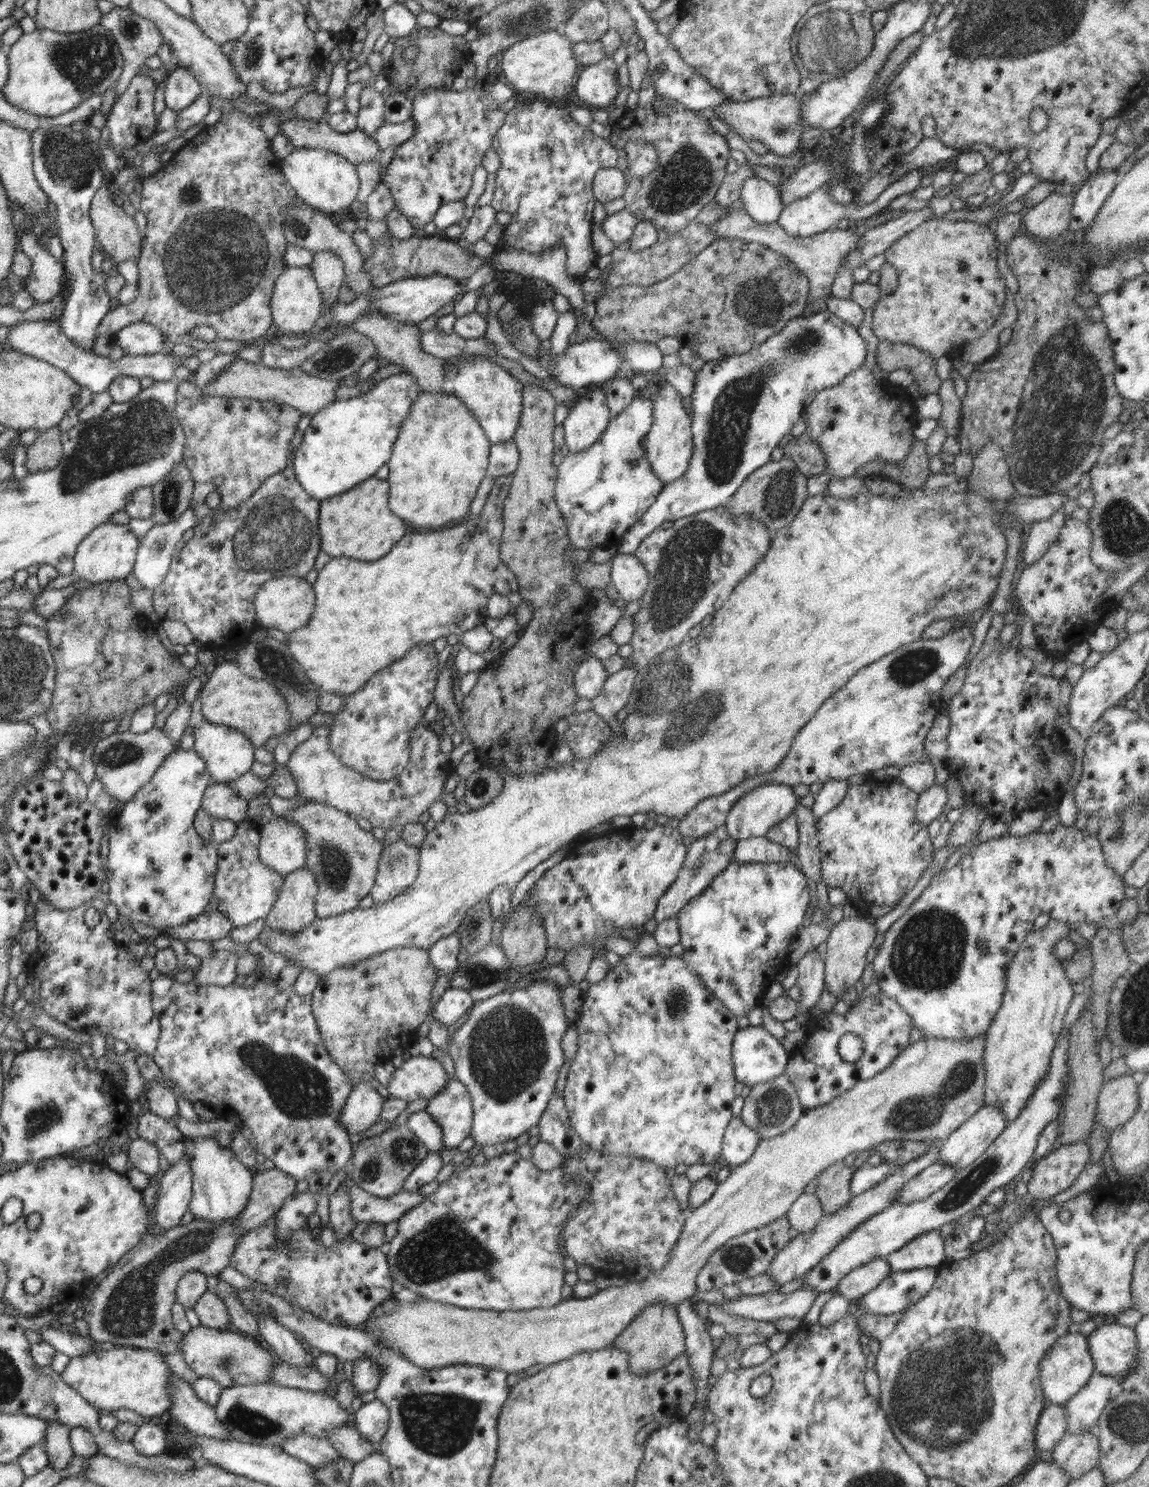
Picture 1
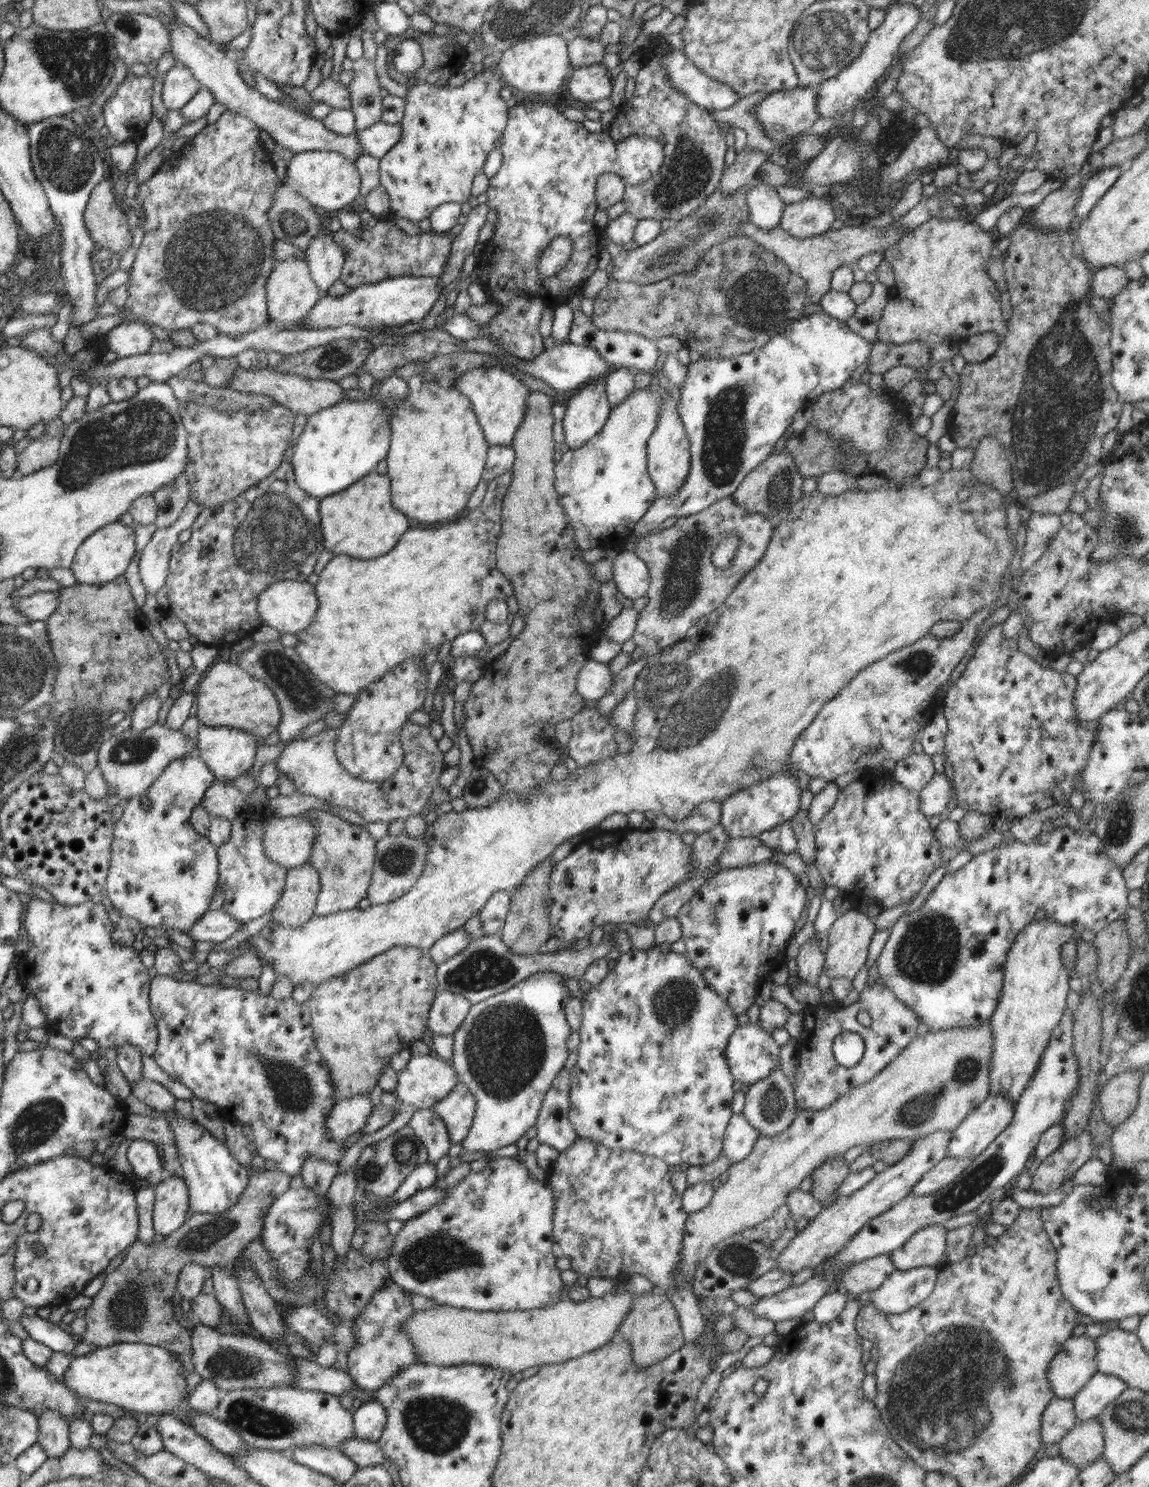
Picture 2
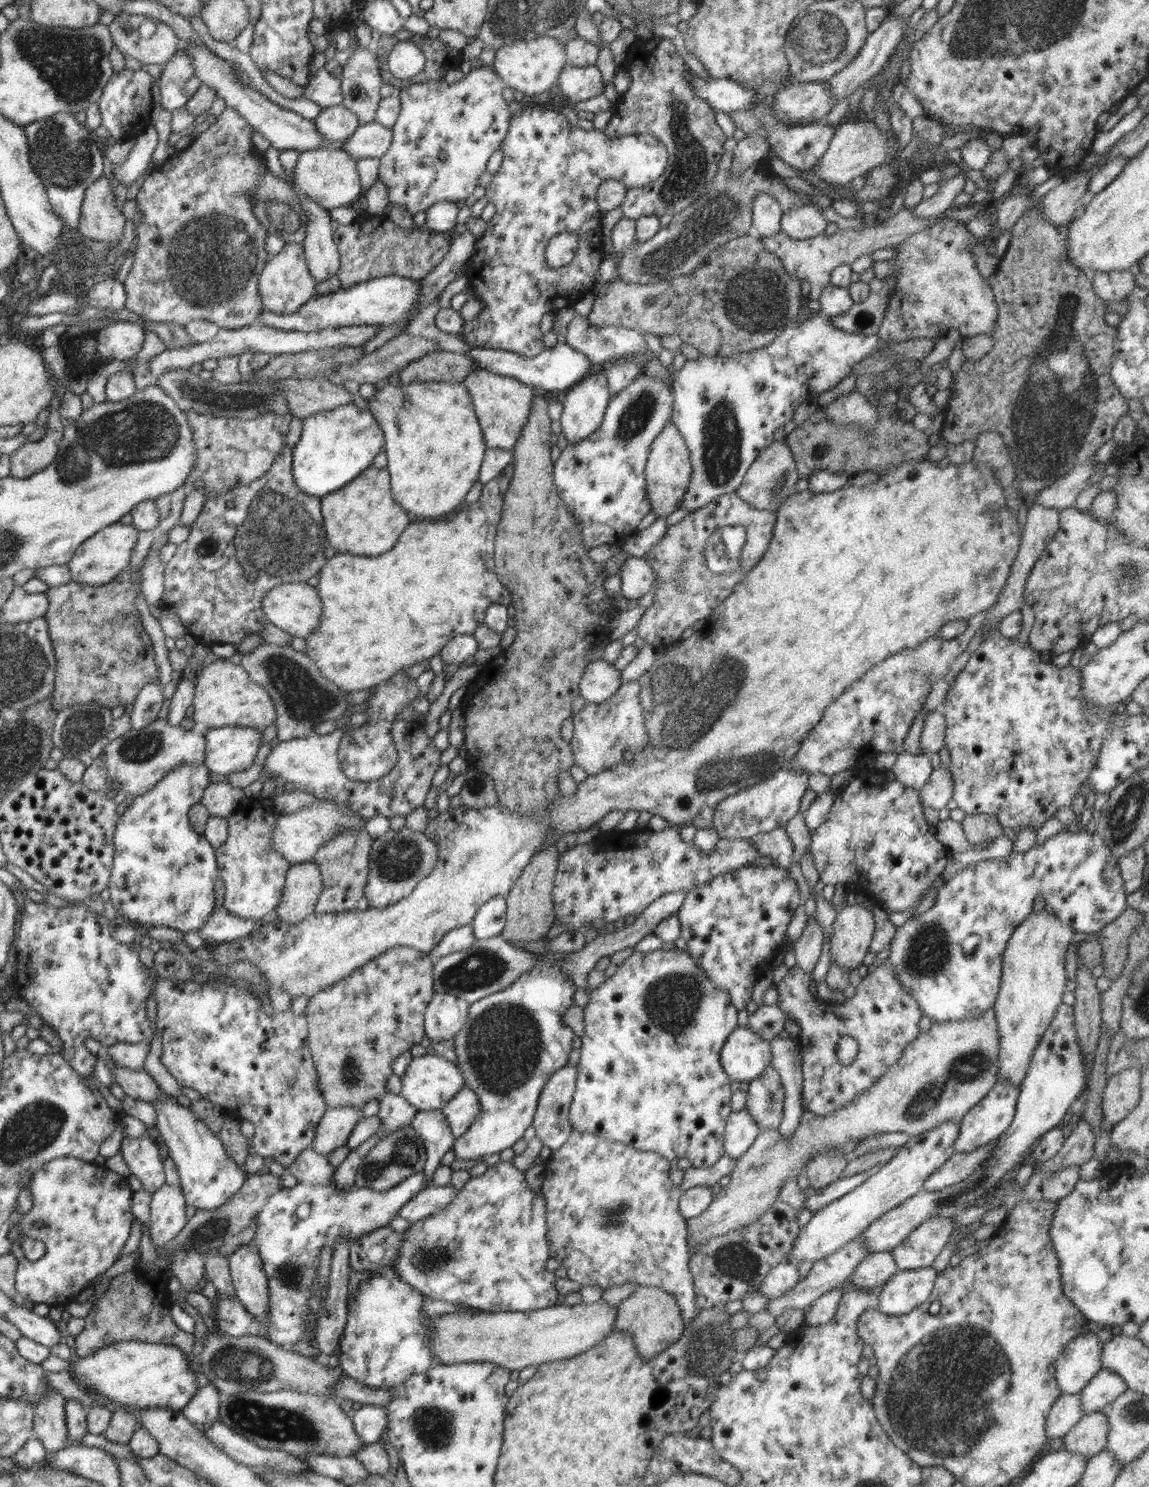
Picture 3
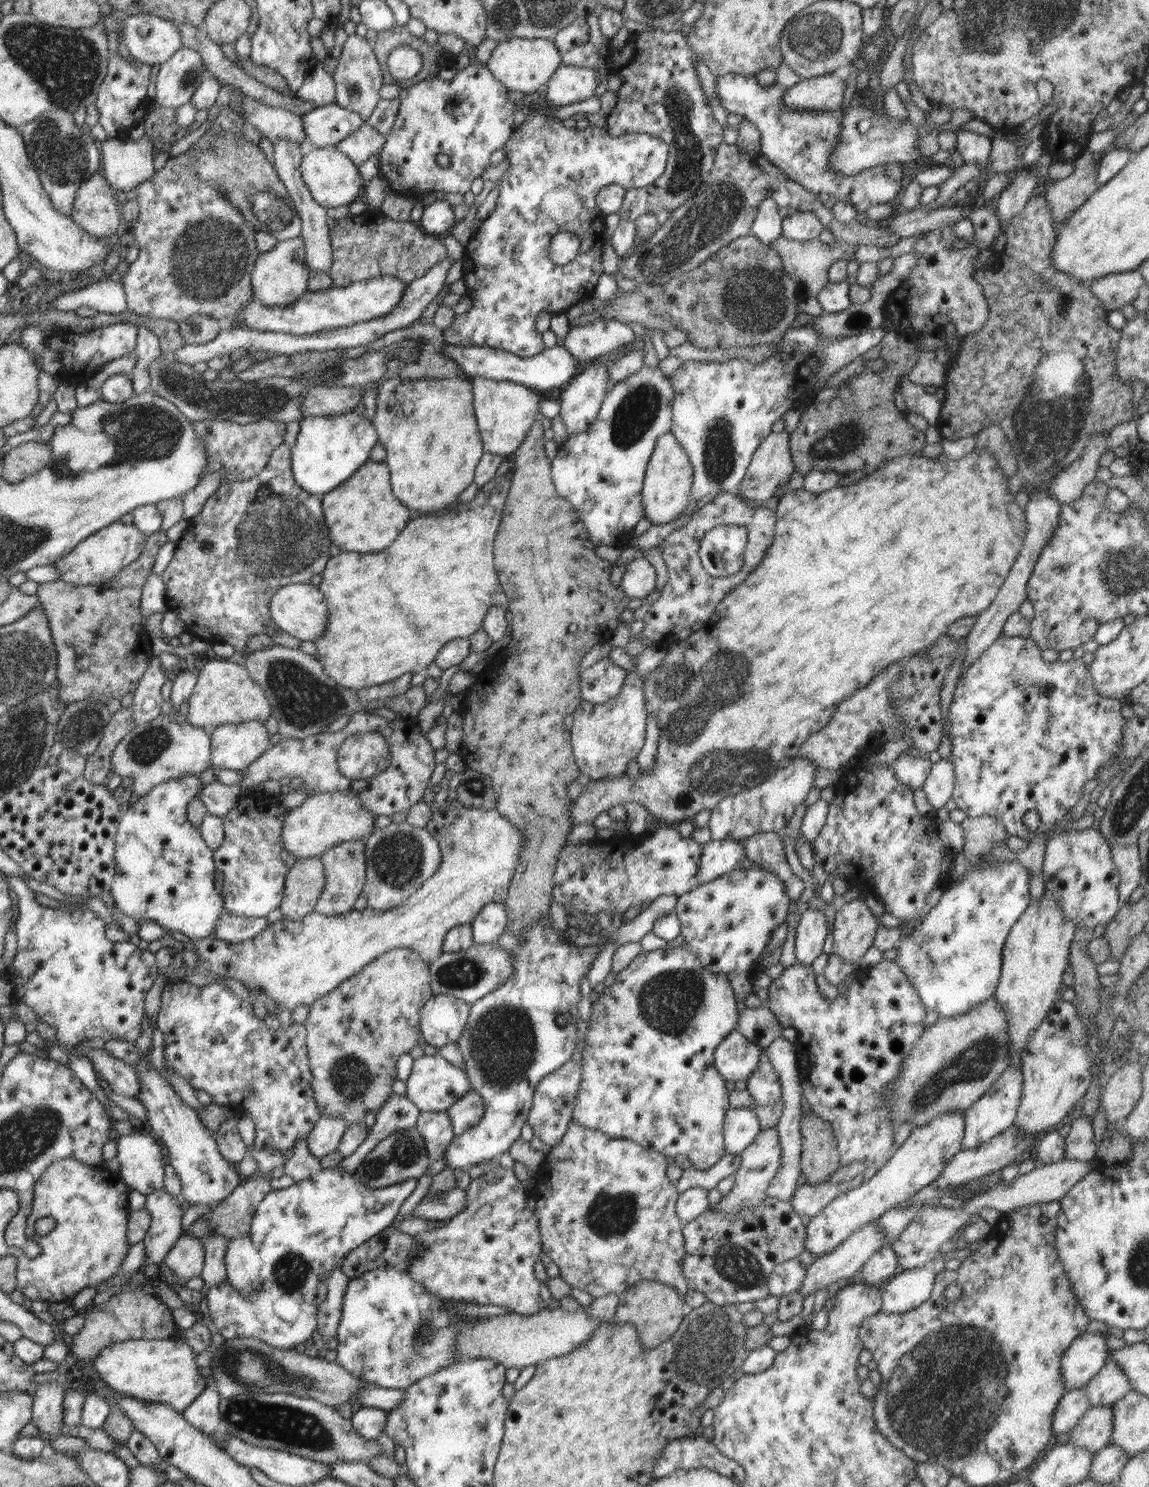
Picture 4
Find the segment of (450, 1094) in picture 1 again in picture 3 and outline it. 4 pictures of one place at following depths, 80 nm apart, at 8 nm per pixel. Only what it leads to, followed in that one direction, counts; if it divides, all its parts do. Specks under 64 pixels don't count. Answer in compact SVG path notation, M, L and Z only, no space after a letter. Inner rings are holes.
M464 1085L458 1094L441 1108L446 1122L456 1140L464 1135L474 1123L480 1110L480 1101L476 1093Z

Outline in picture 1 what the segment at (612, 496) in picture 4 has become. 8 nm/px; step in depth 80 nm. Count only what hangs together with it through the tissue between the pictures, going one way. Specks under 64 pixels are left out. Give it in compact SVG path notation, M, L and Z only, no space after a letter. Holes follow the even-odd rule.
M636 396L608 423L597 443L584 451L569 452L563 456L562 462L557 466L555 499L566 522L566 534L572 547L591 552L597 547L618 547L625 532L650 509L650 505L664 488L665 484L652 472L645 449L645 438L652 423L653 400Z

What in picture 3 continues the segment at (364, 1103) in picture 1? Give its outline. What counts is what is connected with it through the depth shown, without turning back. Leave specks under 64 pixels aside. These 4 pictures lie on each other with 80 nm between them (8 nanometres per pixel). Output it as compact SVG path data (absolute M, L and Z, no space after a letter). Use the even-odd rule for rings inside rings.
M362 1106L328 1107L316 1128L316 1138L311 1149L327 1156L347 1144L354 1126L358 1124L357 1120L362 1117L362 1109Z

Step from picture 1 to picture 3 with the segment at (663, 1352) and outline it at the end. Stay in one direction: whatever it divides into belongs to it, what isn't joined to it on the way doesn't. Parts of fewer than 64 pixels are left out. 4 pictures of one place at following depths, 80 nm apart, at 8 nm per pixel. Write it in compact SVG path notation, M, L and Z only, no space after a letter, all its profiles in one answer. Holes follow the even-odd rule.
M638 1285L634 1292L621 1302L617 1308L614 1326L616 1330L632 1335L637 1351L644 1359L660 1354L666 1347L675 1343L683 1333L684 1327L681 1308L674 1295L648 1285Z

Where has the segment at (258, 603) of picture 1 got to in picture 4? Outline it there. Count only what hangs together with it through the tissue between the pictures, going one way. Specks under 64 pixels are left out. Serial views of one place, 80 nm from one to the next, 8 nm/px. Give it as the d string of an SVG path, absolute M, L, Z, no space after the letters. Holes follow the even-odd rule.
M295 583L285 585L274 593L270 599L269 611L272 620L279 626L280 630L287 632L298 640L310 640L316 643L316 639L322 636L329 622L327 602L317 586L310 583Z

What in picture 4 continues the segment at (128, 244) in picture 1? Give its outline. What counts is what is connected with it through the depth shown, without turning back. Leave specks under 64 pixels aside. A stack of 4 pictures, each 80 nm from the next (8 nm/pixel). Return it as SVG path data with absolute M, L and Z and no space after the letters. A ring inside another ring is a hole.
M101 173L90 176L76 191L71 217L86 232L100 238L120 234L124 227L120 215L116 192Z

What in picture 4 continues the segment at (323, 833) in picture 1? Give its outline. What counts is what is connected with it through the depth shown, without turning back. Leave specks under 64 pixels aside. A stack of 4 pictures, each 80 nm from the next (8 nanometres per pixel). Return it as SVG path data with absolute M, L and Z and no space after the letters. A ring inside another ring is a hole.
M365 838L341 842L319 856L325 872L325 887L314 911L326 915L342 915L354 909L354 903L363 892L366 878Z

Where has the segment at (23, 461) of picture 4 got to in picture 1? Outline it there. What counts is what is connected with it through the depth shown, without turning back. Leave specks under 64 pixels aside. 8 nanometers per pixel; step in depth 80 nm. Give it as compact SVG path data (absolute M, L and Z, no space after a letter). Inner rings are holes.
M59 425L39 433L39 437L26 449L25 466L29 473L56 468L63 455Z

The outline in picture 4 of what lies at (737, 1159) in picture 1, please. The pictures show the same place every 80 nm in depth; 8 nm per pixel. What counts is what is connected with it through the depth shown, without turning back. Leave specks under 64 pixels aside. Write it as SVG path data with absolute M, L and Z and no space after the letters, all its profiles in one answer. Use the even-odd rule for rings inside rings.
M728 1107L723 1126L723 1140L726 1152L740 1155L761 1132L759 1120L753 1109Z

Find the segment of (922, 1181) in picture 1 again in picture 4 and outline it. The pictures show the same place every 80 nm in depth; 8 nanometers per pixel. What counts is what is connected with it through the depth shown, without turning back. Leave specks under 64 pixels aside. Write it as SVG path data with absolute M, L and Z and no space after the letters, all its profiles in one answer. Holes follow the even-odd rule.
M1010 1126L1008 1130L1002 1132L998 1136L994 1136L992 1140L984 1141L973 1149L961 1149L958 1154L947 1164L947 1167L939 1174L939 1177L934 1180L930 1186L937 1188L955 1188L959 1184L965 1184L991 1174L1004 1168L1007 1164L1013 1163L1022 1152L1026 1152L1029 1146L1034 1146L1039 1137L1035 1138L1022 1138L1016 1126Z

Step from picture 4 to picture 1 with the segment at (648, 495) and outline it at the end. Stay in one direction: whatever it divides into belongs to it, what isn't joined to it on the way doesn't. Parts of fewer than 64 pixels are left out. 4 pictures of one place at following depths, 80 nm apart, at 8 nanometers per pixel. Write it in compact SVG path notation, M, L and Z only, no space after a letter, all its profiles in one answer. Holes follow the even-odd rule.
M662 386L653 401L653 423L645 438L645 449L652 472L666 485L678 480L688 468L693 453L691 418L682 404L682 395L672 386Z

